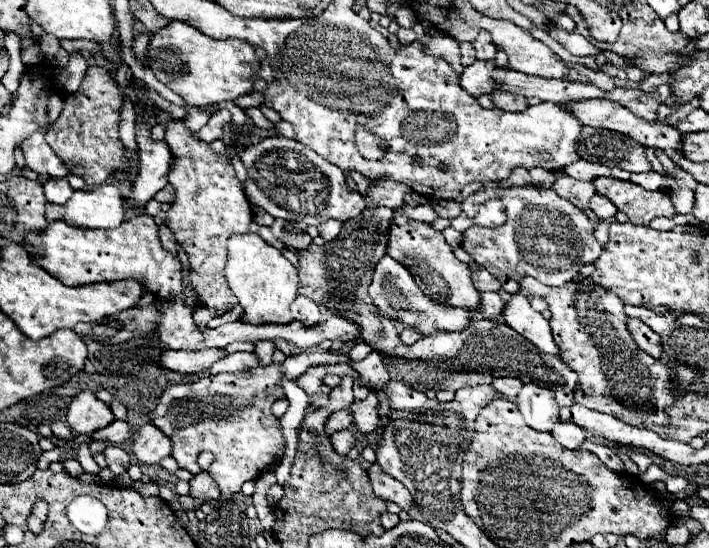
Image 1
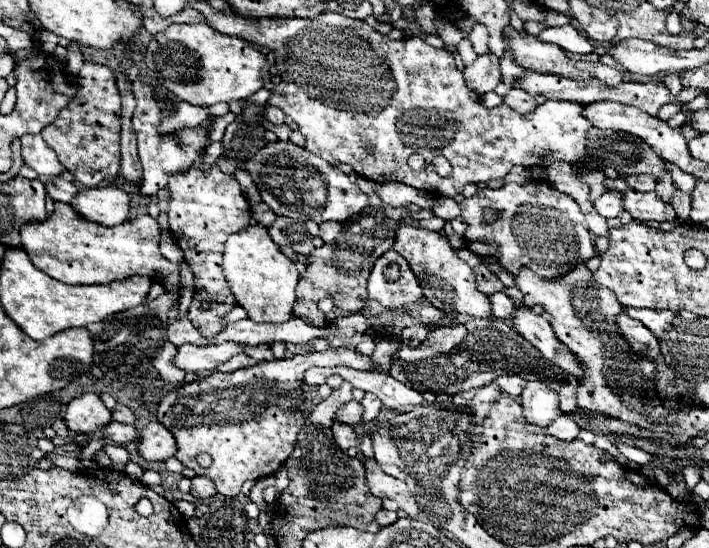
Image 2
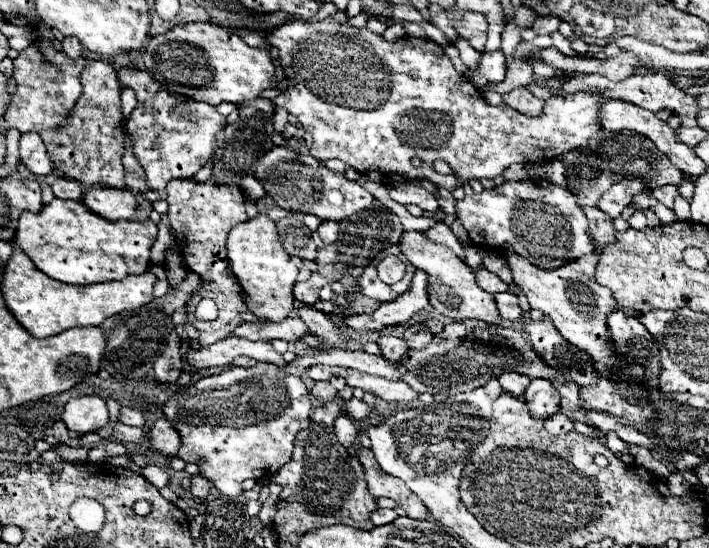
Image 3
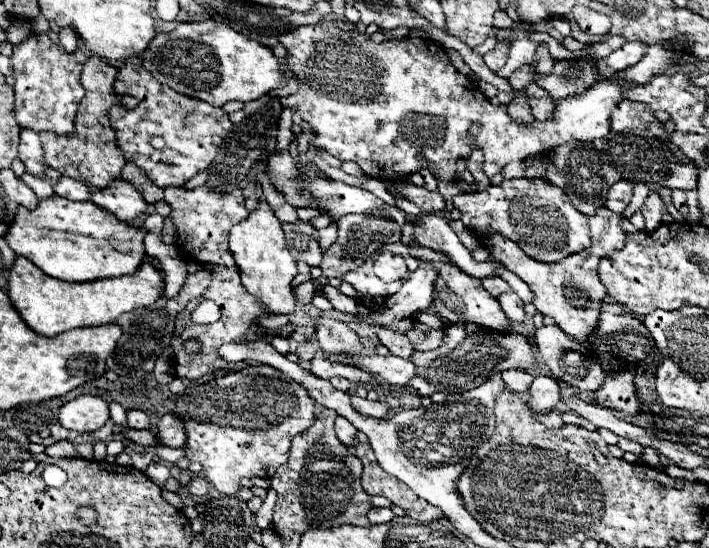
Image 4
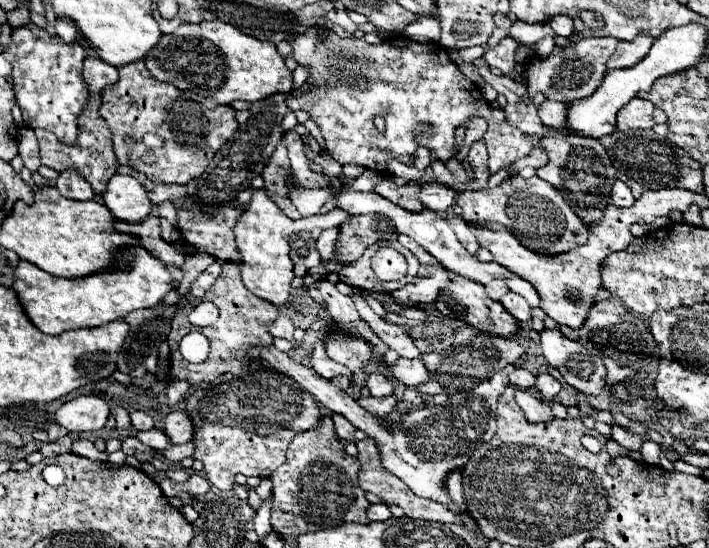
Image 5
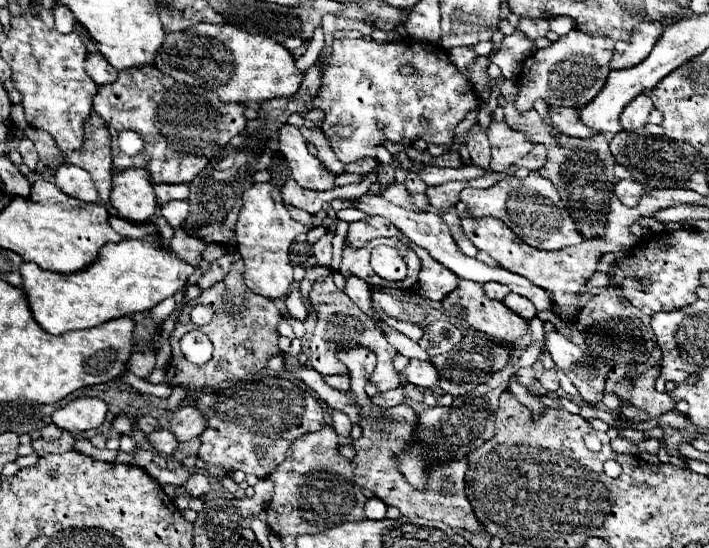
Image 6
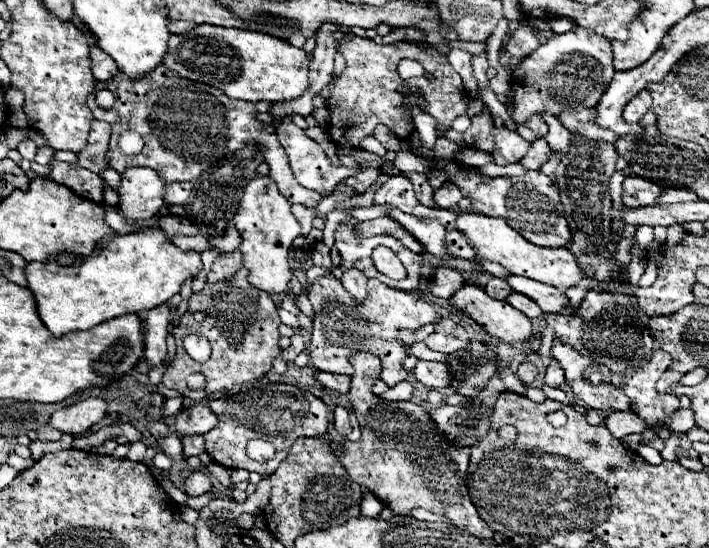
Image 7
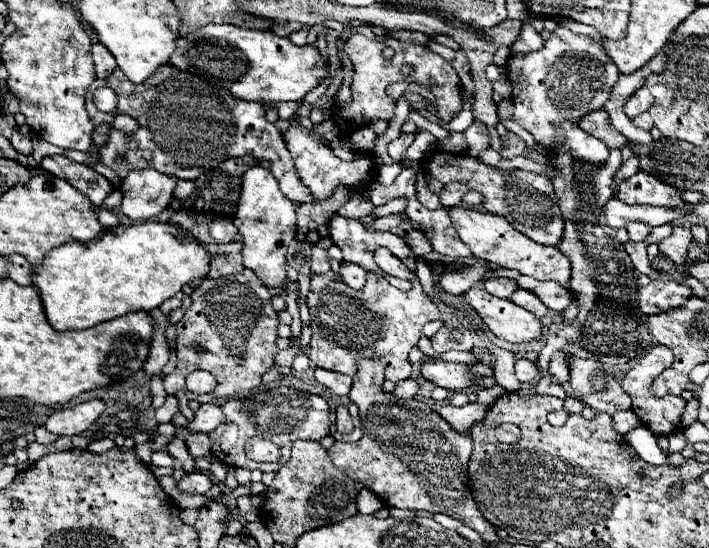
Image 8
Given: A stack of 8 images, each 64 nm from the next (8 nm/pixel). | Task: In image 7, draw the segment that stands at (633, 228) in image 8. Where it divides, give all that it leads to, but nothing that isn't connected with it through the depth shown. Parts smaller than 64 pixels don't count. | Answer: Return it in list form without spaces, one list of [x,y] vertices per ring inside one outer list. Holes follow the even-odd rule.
[[[638,226],[636,228],[636,234],[634,234],[634,240],[642,246],[648,246],[652,240],[654,240],[654,232],[652,232],[652,226]]]

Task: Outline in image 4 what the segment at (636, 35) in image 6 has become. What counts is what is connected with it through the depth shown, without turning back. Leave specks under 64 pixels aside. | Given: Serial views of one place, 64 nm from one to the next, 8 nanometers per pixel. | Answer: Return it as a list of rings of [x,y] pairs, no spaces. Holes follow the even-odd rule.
[[[626,42],[622,48],[614,50],[608,58],[598,60],[598,68],[602,76],[612,76],[620,70],[626,70],[642,60],[642,56],[648,52],[648,46],[644,42]]]

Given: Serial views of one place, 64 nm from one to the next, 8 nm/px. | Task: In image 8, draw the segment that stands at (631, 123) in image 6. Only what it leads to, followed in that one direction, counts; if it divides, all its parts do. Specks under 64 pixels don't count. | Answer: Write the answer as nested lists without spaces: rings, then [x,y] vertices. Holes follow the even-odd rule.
[[[642,86],[642,88],[638,88],[638,90],[634,92],[632,98],[626,100],[626,104],[624,104],[624,112],[626,112],[628,118],[636,118],[638,114],[646,112],[652,104],[654,104],[654,98],[650,96],[650,90],[648,90],[646,86]]]

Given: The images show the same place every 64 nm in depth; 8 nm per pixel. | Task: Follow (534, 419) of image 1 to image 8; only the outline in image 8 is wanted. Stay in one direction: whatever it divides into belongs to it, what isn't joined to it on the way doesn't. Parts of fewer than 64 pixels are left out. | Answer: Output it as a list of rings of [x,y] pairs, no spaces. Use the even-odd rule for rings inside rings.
[[[554,352],[552,360],[550,360],[550,376],[552,382],[556,384],[564,384],[570,376],[568,372],[568,354],[566,352]]]

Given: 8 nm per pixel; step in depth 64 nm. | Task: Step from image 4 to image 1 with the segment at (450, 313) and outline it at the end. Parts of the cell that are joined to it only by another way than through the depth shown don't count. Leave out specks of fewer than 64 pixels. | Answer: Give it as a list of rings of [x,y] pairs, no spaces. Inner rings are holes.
[[[400,208],[394,210],[394,220],[392,220],[390,238],[388,238],[388,254],[408,268],[408,272],[414,276],[414,280],[422,288],[422,292],[436,304],[478,312],[480,292],[472,284],[470,266],[456,260],[452,248],[444,240],[442,232],[434,230],[430,224],[408,218]]]

